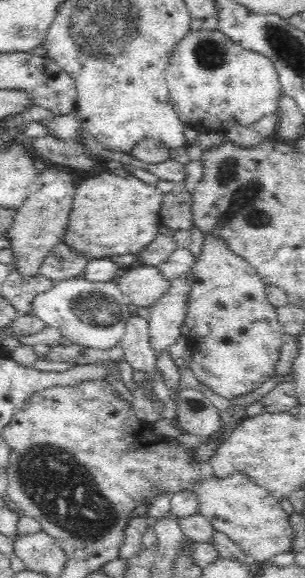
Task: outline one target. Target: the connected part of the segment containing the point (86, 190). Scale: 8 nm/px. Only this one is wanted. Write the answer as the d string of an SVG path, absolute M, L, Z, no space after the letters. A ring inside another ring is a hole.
M101 172L90 179L85 179L76 187L68 228L63 242L90 259L140 253L160 234L162 226L159 214L161 213L162 203L163 193L156 186L148 185L148 183L144 183L144 181L140 181L140 179L136 179L136 177L127 173Z

